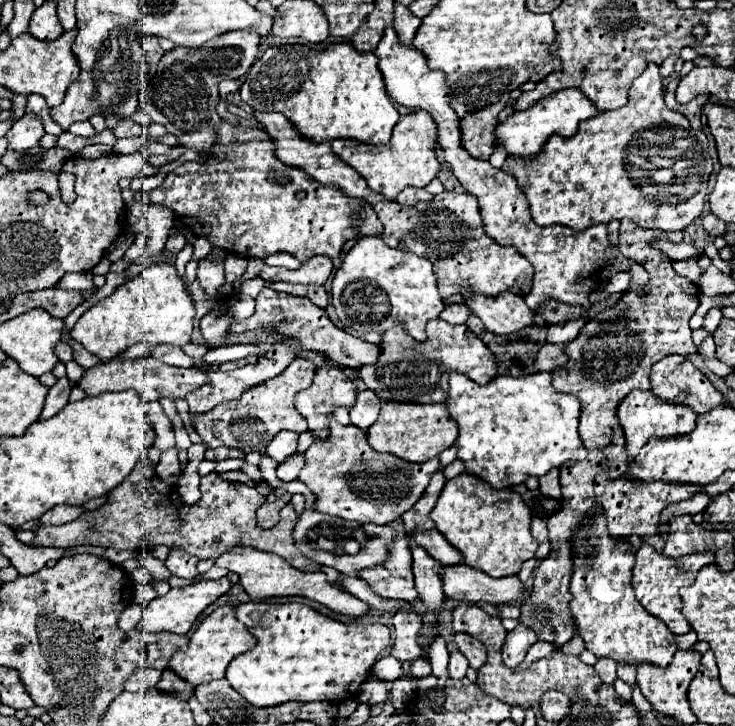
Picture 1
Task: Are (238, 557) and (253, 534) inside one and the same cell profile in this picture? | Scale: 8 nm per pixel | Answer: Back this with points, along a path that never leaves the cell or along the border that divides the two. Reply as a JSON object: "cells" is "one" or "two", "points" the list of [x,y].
{"cells":"two","points":[[215,561],[229,549],[252,547],[262,552],[277,554],[286,562],[298,568],[298,570],[321,571]]}

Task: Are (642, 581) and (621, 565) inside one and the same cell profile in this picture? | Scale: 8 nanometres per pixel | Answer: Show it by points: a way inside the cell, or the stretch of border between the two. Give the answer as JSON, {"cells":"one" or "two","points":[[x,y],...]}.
{"cells":"two","points":[[635,551],[632,586],[636,598],[652,616],[656,616],[658,620],[661,620],[668,627],[668,630],[675,635]]}

